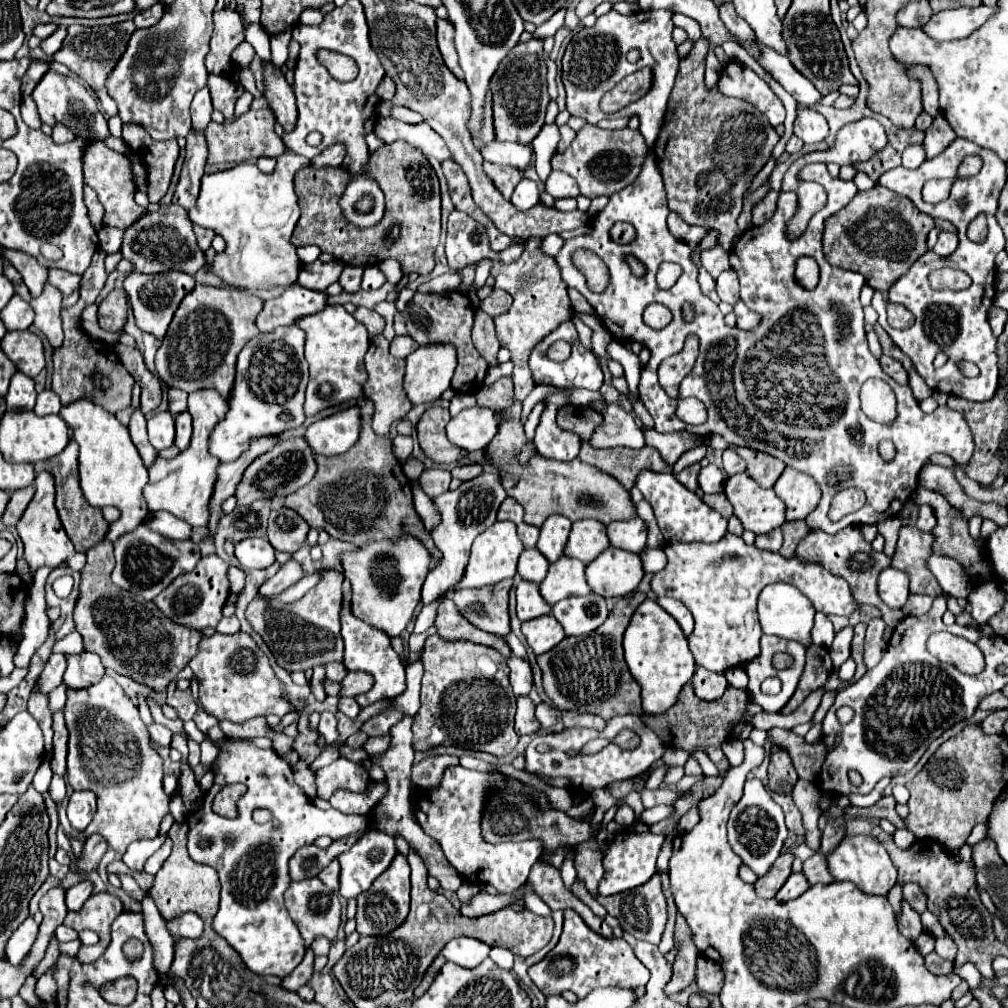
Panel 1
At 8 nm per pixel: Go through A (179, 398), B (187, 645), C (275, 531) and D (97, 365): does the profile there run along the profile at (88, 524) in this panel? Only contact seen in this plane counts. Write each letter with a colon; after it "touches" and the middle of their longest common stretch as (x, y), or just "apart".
A: apart
B: touches (96, 544)
C: apart
D: apart

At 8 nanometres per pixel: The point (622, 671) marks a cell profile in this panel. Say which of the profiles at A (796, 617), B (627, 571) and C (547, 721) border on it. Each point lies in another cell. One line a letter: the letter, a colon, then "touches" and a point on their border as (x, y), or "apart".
A: apart
B: touches (626, 595)
C: touches (554, 707)

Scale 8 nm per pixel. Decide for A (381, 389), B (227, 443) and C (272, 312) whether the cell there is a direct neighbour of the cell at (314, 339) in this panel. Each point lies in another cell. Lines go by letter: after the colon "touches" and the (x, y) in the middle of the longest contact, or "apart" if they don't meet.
A: touches (365, 367)
B: touches (304, 341)
C: touches (309, 314)

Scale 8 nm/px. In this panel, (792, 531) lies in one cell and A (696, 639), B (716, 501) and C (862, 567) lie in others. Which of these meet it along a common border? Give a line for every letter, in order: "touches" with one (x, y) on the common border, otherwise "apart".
A: touches (785, 555)
B: apart
C: touches (800, 540)

